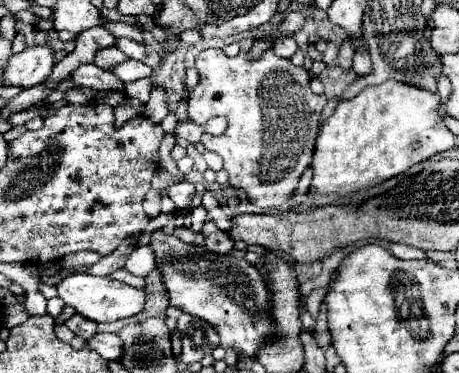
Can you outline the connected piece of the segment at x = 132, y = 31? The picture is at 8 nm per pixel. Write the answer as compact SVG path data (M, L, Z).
M102 18L102 26L106 27L117 38L125 37L144 44L143 33L133 25L122 22L109 22Z

